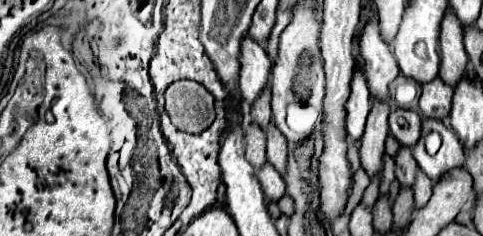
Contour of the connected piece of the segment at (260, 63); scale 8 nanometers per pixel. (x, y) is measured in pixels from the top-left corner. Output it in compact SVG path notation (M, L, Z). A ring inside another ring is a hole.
M243 39L241 51L241 73L239 73L239 95L247 105L253 105L255 99L263 93L271 75L271 59L265 49L251 39Z

